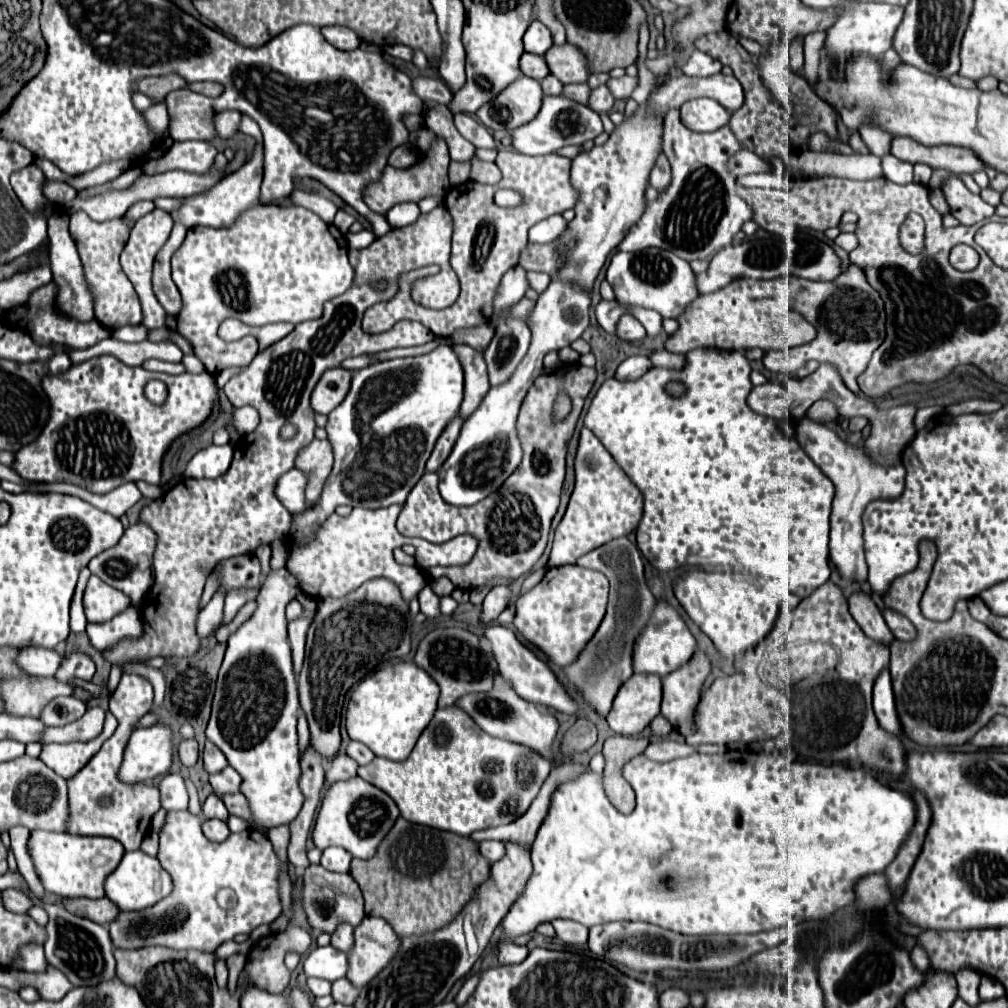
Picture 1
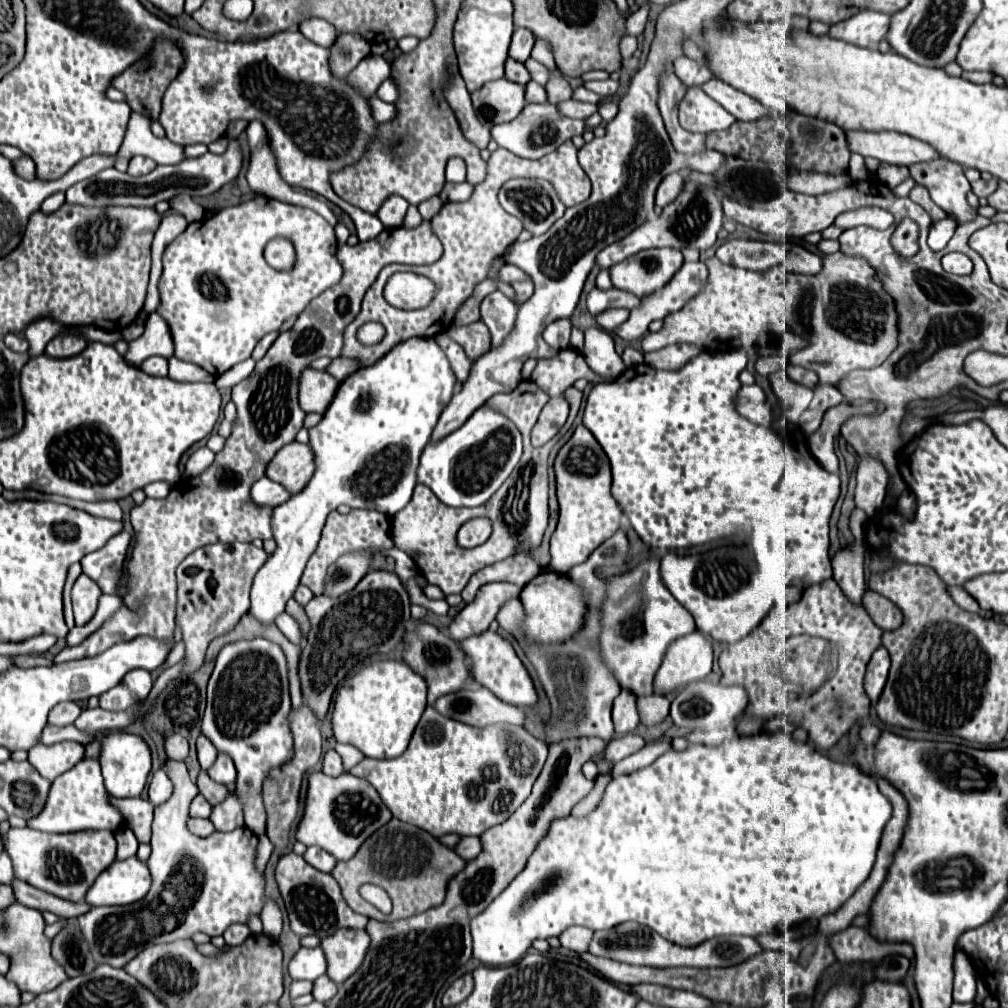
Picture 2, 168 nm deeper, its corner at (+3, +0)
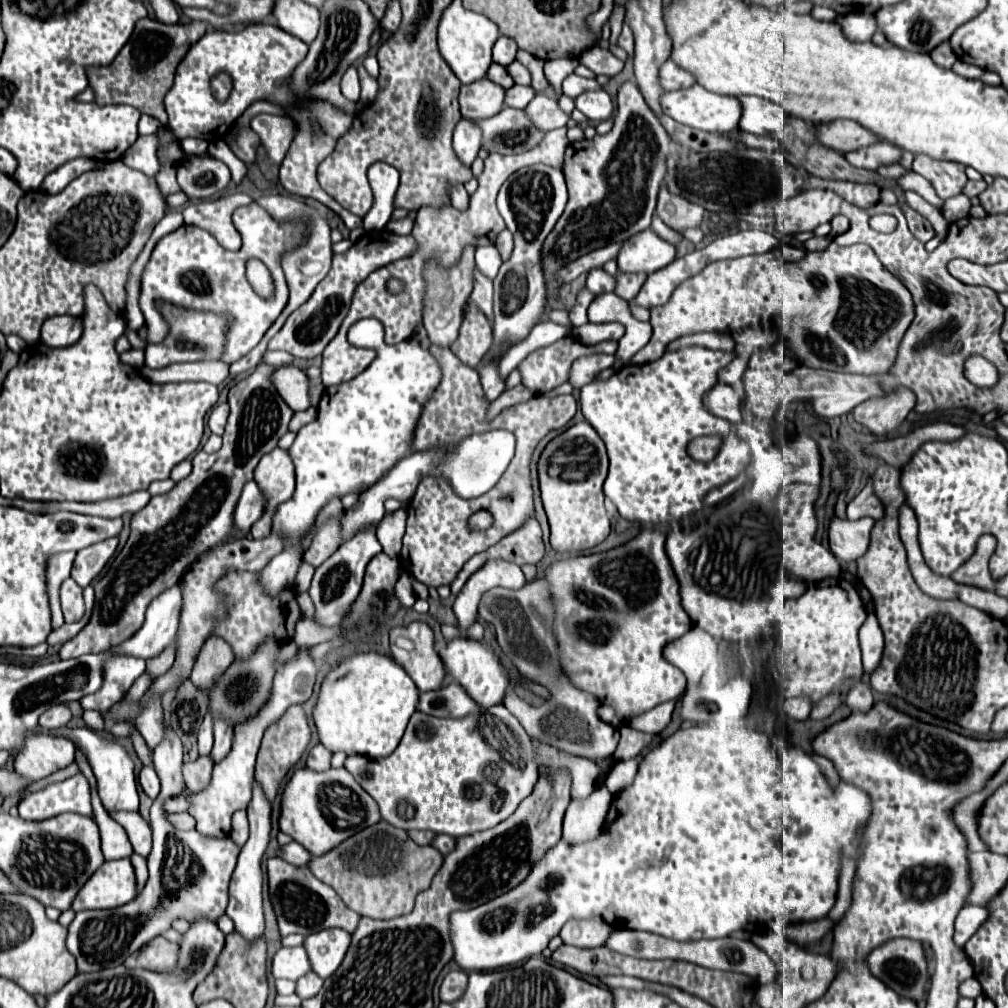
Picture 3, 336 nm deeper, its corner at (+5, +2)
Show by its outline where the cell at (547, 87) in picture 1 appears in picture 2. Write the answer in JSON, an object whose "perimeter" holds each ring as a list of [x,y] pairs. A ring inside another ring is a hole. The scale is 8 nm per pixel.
{"perimeter":[[[528,82],[526,84],[526,102],[528,104],[542,104],[542,102],[546,102],[546,90],[544,90],[544,86],[540,86],[540,84],[536,84],[536,82]]]}

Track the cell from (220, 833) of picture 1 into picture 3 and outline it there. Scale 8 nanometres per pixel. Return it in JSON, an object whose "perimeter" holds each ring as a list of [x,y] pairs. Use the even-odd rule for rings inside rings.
{"perimeter":[[[168,814],[168,820],[178,830],[194,830],[194,818],[190,814]]]}

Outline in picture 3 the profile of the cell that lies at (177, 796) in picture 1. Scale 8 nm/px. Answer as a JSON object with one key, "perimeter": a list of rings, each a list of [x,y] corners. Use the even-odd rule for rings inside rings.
{"perimeter":[[[144,766],[142,770],[140,770],[140,786],[142,786],[142,790],[154,800],[156,796],[158,796],[158,792],[160,792],[160,780],[158,780],[158,774],[156,774],[156,770],[152,768],[152,766]]]}

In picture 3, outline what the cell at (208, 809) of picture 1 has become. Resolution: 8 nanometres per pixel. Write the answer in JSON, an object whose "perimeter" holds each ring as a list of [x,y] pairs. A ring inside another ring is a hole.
{"perimeter":[[[174,796],[174,798],[166,800],[164,808],[168,812],[188,812],[190,810],[190,800],[186,796]]]}

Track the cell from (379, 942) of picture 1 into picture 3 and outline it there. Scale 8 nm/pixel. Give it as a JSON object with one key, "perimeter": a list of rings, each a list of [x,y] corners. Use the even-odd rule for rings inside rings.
{"perimeter":[[[338,928],[322,930],[322,932],[310,934],[306,938],[304,948],[310,956],[312,970],[320,978],[330,978],[330,974],[334,974],[334,970],[338,970],[338,966],[342,964],[342,958],[346,956],[348,946],[350,946],[350,938],[352,938],[352,934],[348,934],[346,930],[338,930]]]}

